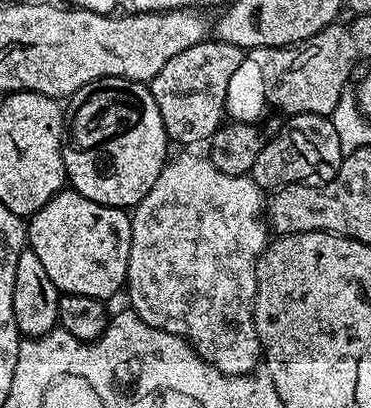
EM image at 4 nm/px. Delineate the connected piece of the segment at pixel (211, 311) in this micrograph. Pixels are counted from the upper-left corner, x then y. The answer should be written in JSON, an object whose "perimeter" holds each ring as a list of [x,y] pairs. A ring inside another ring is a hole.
{"perimeter":[[[183,152],[172,157],[161,168],[161,176],[157,176],[157,184],[145,192],[143,199],[130,211],[131,216],[131,247],[129,248],[129,264],[127,265],[127,281],[125,283],[125,295],[129,301],[130,309],[145,324],[149,324],[158,330],[169,332],[173,336],[181,336],[192,348],[207,361],[214,370],[223,374],[250,374],[261,362],[261,347],[259,337],[255,331],[255,264],[263,251],[267,249],[269,241],[269,226],[265,221],[265,194],[259,186],[245,174],[229,176],[221,172],[211,163],[210,157],[195,152]]]}

